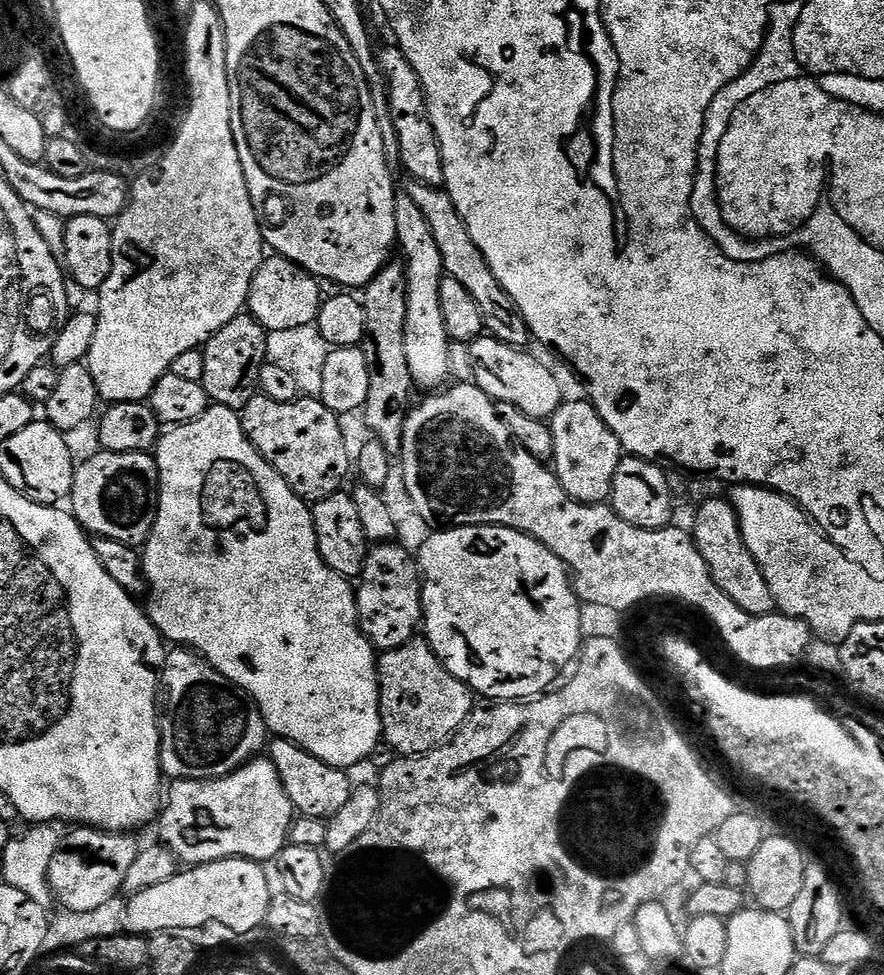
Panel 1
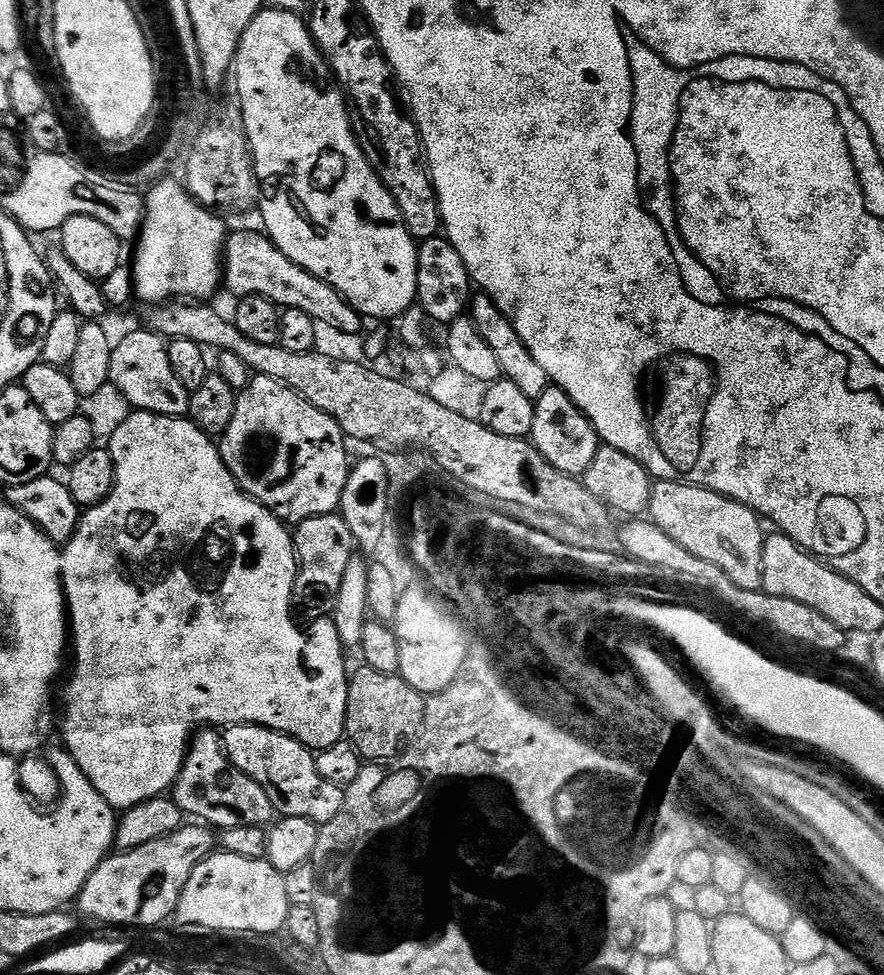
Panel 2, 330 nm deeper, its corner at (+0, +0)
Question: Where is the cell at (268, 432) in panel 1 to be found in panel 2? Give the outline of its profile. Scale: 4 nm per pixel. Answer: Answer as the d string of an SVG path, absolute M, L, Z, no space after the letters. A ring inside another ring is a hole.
M253 375L248 385L239 389L234 418L230 418L230 426L226 426L224 435L218 440L220 456L238 486L289 526L339 509L350 471L348 448L344 444L348 445L345 434L330 414L324 413L282 382L262 375Z

